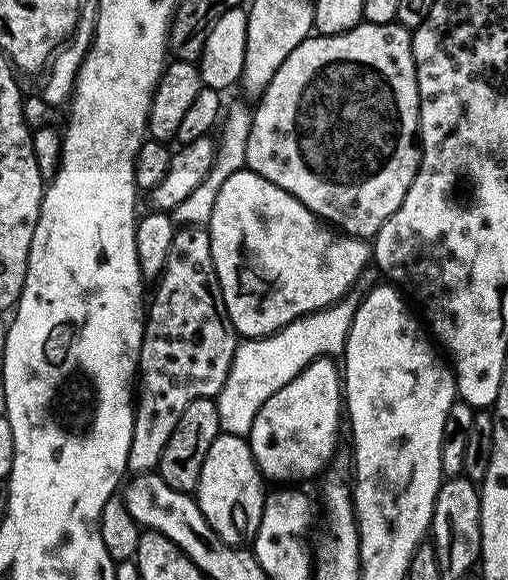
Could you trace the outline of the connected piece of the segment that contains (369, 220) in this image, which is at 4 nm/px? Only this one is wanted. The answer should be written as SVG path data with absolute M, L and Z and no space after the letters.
M362 23L346 33L337 33L333 37L310 35L299 43L291 55L288 55L282 66L275 71L274 78L260 94L257 109L252 110L253 122L251 135L247 135L247 155L245 164L263 179L275 183L283 191L287 191L295 199L299 199L311 212L330 226L350 237L372 239L383 227L383 223L403 203L411 183L421 168L419 152L419 110L421 100L417 90L417 64L413 58L413 35L400 23L392 25L371 25Z

